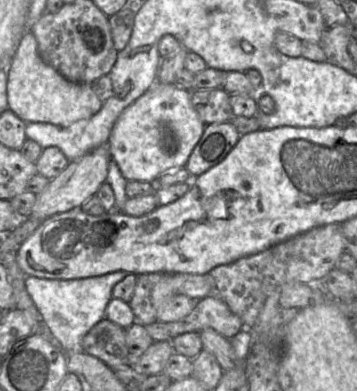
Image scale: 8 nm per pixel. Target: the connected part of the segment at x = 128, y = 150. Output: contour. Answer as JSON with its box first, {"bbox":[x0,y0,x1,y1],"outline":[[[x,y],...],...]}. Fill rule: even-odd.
{"bbox":[108,82,205,183],"outline":[[[156,82],[114,123],[108,139],[111,159],[127,181],[155,183],[165,172],[185,167],[205,127],[191,104],[190,91]]]}

